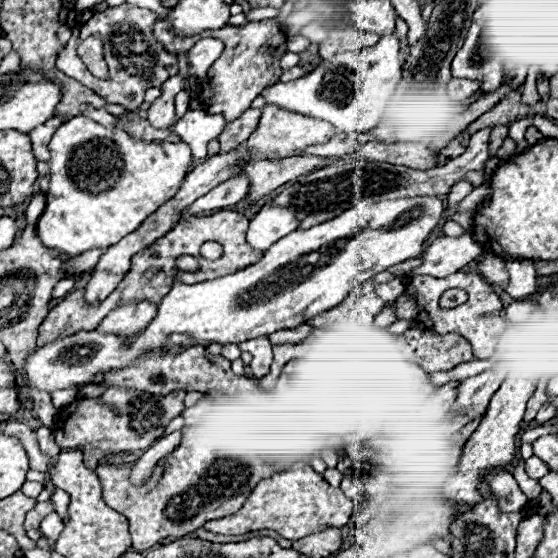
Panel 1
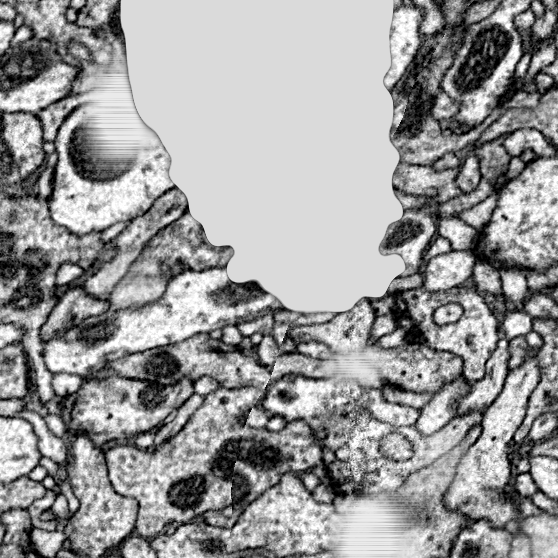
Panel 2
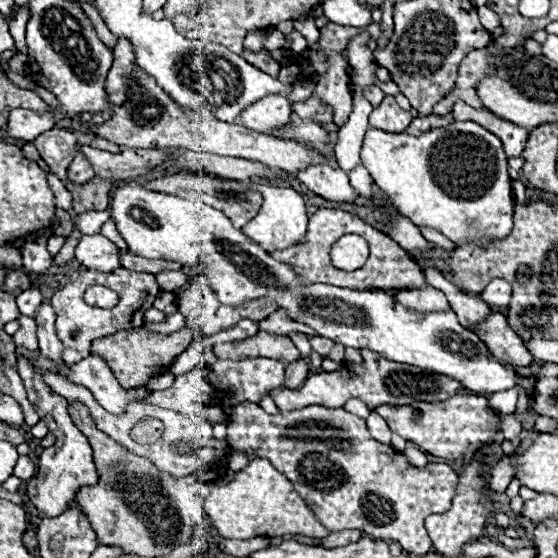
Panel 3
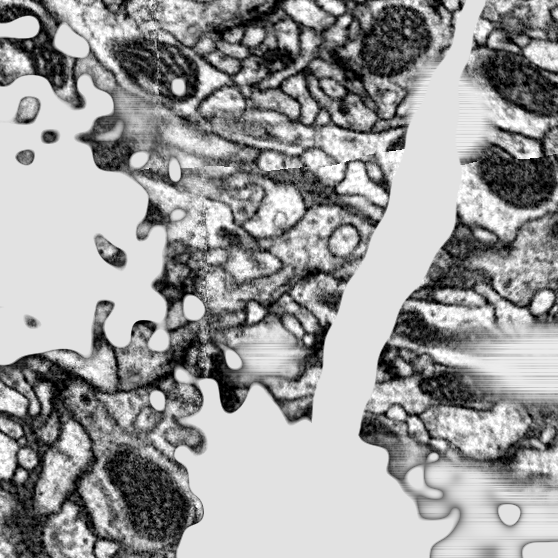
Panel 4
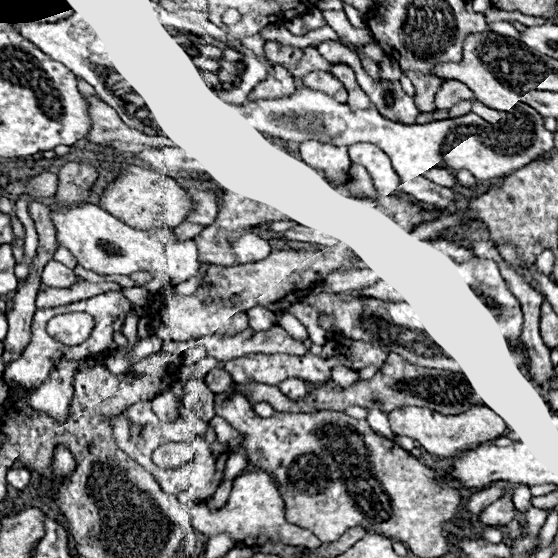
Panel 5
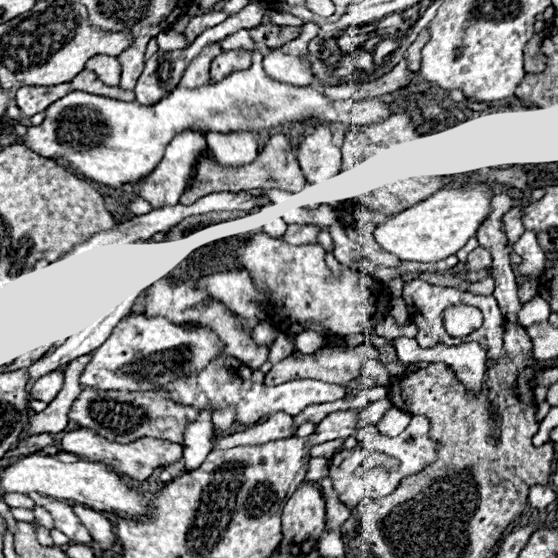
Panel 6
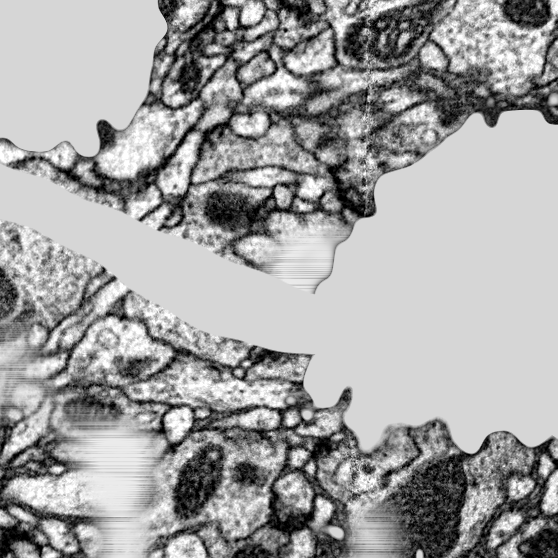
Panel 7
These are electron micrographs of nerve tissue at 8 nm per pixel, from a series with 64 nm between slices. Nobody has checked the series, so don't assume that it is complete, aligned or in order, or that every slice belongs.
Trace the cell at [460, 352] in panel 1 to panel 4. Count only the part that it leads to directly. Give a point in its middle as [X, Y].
[144, 356]

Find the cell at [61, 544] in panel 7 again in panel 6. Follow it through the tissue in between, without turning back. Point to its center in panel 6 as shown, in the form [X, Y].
[66, 522]

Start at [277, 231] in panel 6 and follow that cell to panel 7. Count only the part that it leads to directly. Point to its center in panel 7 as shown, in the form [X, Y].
[281, 196]

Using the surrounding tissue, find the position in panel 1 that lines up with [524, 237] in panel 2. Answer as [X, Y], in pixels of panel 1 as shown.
[531, 220]

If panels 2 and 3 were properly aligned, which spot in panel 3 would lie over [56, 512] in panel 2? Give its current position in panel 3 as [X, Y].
[508, 529]

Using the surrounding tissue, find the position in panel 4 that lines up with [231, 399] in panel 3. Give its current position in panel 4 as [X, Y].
[234, 390]

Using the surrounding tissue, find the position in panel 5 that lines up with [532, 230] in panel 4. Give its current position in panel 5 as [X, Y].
[520, 180]

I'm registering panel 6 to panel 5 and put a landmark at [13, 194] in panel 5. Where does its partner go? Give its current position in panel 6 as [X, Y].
[519, 186]

